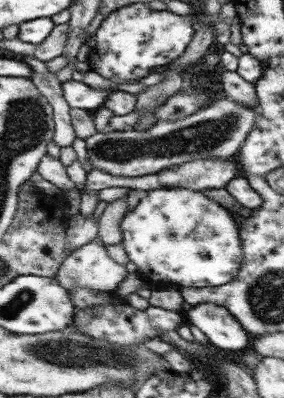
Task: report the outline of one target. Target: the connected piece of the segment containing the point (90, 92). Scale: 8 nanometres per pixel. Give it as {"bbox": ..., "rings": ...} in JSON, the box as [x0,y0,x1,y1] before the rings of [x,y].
{"bbox":[61,79,108,113],"rings":[[[70,79],[61,83],[62,96],[69,108],[81,108],[93,113],[95,109],[103,106],[108,90],[92,88],[83,81]]]}

